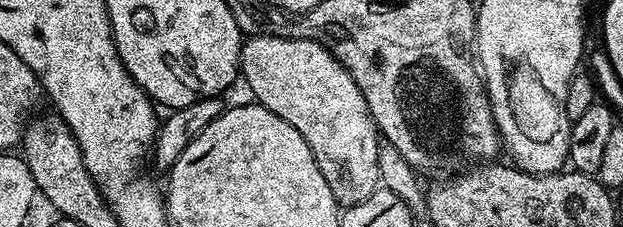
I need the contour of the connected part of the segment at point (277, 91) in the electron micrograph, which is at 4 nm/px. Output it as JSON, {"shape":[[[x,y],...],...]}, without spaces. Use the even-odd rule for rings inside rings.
{"shape":[[[249,37],[240,47],[240,73],[242,81],[256,96],[253,98],[274,111],[278,119],[286,119],[286,123],[290,123],[290,127],[294,127],[294,131],[306,139],[318,163],[318,171],[322,171],[322,179],[326,179],[326,183],[330,183],[330,191],[334,191],[337,205],[357,205],[370,199],[370,195],[381,188],[378,169],[378,151],[382,144],[380,130],[368,110],[358,83],[354,83],[344,64],[325,45],[307,37]]]}

